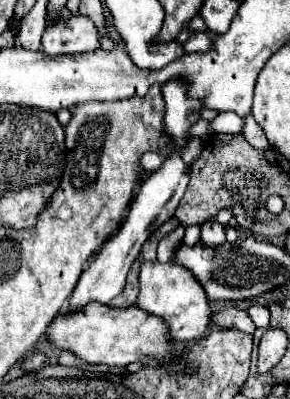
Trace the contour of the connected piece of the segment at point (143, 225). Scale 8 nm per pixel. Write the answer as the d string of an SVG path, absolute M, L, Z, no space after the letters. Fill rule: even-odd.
M179 155L169 157L163 161L161 169L157 169L139 189L135 195L135 201L131 203L129 215L117 235L113 235L99 253L95 253L93 261L89 261L87 269L81 273L81 279L77 281L71 297L69 297L69 307L63 311L65 315L73 315L81 311L89 303L103 303L107 305L113 297L117 297L123 287L125 287L125 277L127 271L131 269L131 263L137 259L143 243L149 239L149 235L159 229L165 221L169 221L185 193L185 187L189 183L189 167L181 161Z

